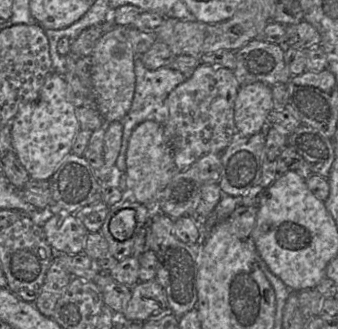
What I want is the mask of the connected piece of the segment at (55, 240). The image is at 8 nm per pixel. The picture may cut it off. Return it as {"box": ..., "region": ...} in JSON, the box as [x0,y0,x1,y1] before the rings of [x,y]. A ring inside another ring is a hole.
{"box":[41,214,87,253],"region":[[[55,214],[41,224],[47,242],[56,253],[84,253],[87,229],[73,214]]]}

